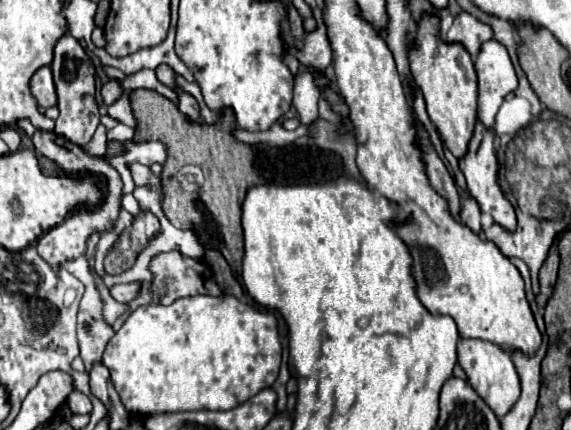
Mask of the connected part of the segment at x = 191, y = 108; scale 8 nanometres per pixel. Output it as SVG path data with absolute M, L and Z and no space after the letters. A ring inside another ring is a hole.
M180 94L178 108L180 108L182 114L186 114L188 118L192 118L194 122L202 122L202 116L200 116L200 112L198 112L198 104L196 104L196 100L194 100L192 96L188 96L188 94Z

